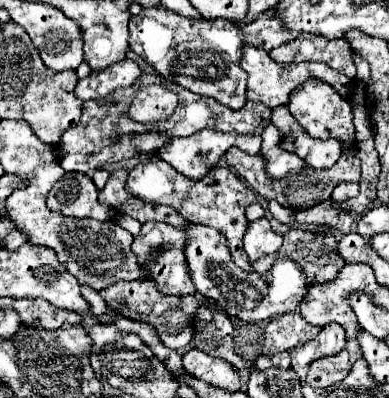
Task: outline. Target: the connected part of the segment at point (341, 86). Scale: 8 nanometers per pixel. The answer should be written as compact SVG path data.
M244 45L242 47L242 65L240 67L248 73L248 99L250 101L260 101L260 103L264 103L270 109L280 107L280 105L288 105L288 99L290 99L292 91L298 89L302 83L306 83L310 79L318 79L318 81L324 81L324 83L332 85L344 99L350 99L350 95L356 91L356 81L354 79L348 79L342 73L332 71L332 67L328 67L324 63L290 63L290 65L280 65L260 47Z

